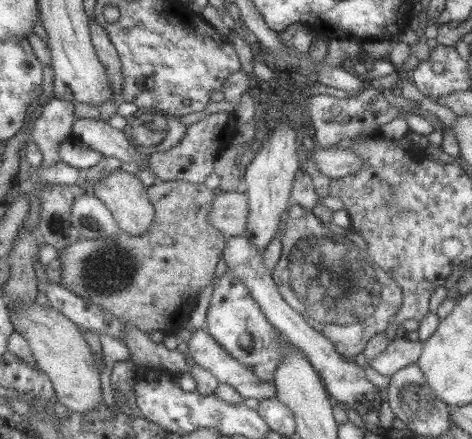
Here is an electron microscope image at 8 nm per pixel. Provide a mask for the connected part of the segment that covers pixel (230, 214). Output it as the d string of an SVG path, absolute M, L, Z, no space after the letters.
M217 191L211 201L207 220L209 224L224 234L225 238L244 236L249 206L243 192Z

